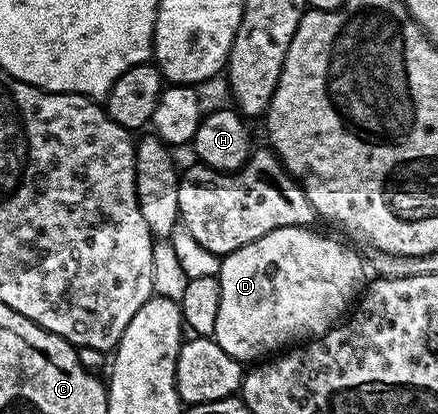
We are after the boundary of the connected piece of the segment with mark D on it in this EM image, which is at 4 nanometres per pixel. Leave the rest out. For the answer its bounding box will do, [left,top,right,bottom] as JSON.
[214,225,366,363]

